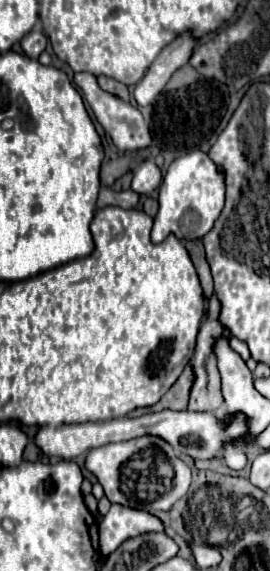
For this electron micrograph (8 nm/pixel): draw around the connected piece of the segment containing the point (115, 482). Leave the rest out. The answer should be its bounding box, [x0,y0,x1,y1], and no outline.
[86,435,190,511]

